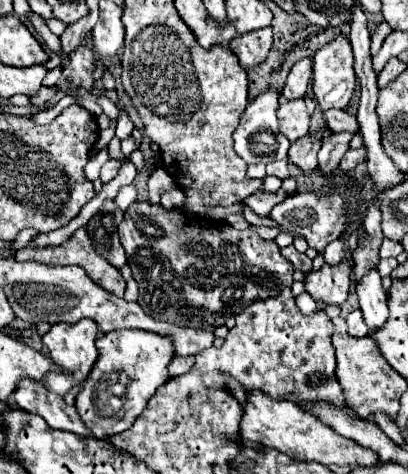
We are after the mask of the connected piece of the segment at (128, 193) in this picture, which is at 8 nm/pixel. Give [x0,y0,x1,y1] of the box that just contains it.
[114,184,136,210]

